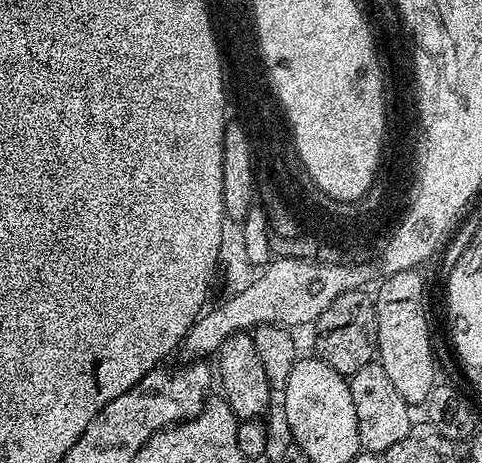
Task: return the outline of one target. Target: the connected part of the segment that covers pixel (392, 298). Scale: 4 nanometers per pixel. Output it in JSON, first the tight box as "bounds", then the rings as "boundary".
{"bounds":[375,270,438,408],"boundary":[[[415,270],[395,272],[394,275],[382,281],[377,290],[377,294],[375,293],[377,337],[381,339],[377,358],[383,368],[383,372],[387,372],[387,377],[391,379],[391,384],[395,384],[395,389],[399,392],[399,396],[403,396],[403,400],[407,400],[410,407],[417,408],[417,405],[420,407],[428,401],[429,394],[438,381],[437,366],[433,363],[433,338],[429,335],[431,320],[422,314],[423,309],[426,308],[422,301],[422,293],[425,290],[424,282]]]}

